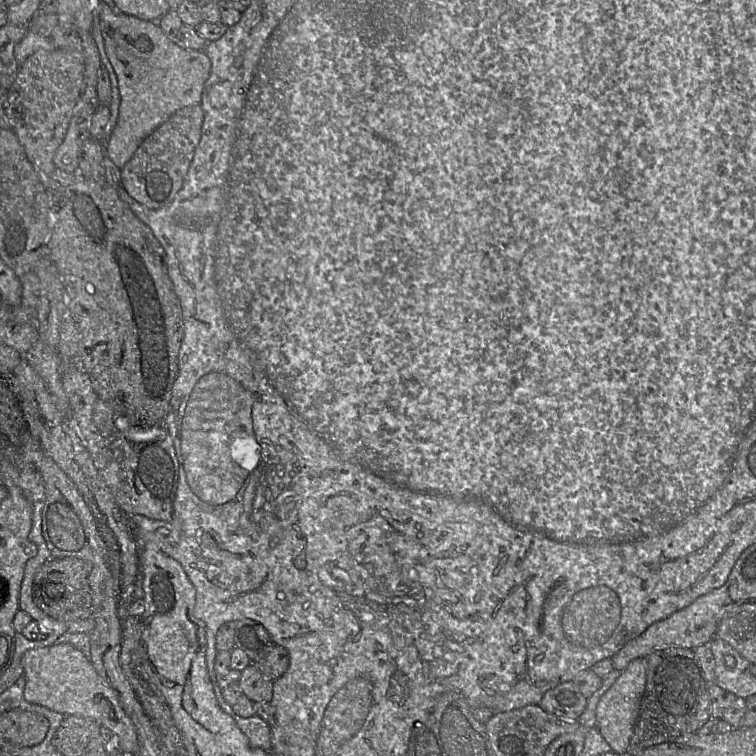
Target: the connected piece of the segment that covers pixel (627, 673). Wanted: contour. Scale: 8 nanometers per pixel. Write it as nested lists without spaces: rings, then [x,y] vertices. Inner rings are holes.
[[[633,660],[621,673],[614,684],[604,693],[597,704],[597,728],[612,750],[619,755],[627,753],[627,749],[639,717],[641,699],[646,686],[646,660]]]

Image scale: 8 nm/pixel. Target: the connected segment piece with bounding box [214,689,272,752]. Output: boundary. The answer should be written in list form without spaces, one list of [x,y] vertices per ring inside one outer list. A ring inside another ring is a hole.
[[[214,689],[219,706],[230,715],[238,725],[242,733],[248,738],[251,745],[261,748],[266,752],[272,750],[271,727],[257,715],[249,718],[243,718],[237,715],[232,707],[225,701],[222,690]]]

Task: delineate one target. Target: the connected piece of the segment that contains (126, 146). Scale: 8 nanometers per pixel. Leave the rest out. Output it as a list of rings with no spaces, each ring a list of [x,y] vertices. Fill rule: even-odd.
[[[94,2],[100,17],[105,50],[118,77],[121,96],[118,120],[104,149],[104,155],[106,154],[122,170],[143,140],[155,129],[178,110],[201,104],[203,89],[211,74],[211,61],[204,50],[179,47],[164,34],[157,21],[142,20],[121,11],[114,11],[104,2]]]

